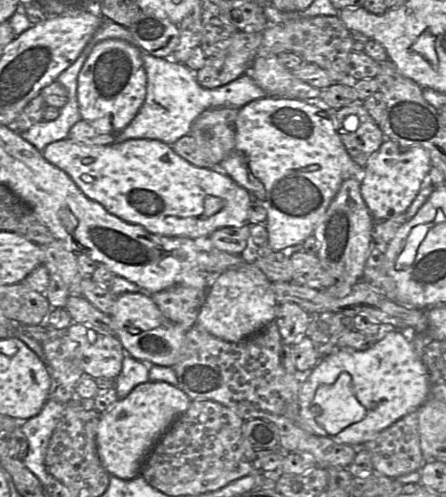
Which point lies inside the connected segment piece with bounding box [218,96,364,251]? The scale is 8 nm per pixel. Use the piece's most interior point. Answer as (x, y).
(288, 154)

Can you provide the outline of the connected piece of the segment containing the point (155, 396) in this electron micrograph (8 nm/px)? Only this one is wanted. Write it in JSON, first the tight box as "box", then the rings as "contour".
{"box":[97,381,191,480],"contour":[[[164,381],[137,385],[125,398],[101,413],[97,429],[97,453],[110,475],[123,480],[137,477],[155,444],[190,406],[191,399],[179,387]]]}

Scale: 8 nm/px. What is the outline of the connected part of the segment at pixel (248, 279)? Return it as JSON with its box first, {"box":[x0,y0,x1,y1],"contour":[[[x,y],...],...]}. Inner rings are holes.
{"box":[196,263,277,342],"contour":[[[247,263],[214,276],[196,323],[222,340],[238,342],[274,321],[276,314],[277,301],[271,281],[254,263]]]}

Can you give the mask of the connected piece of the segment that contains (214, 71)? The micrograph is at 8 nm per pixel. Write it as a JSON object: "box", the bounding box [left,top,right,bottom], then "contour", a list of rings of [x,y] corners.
{"box":[195,30,262,89],"contour":[[[238,30],[231,45],[216,57],[206,58],[202,68],[195,72],[198,83],[207,89],[223,86],[248,73],[257,57],[258,48],[262,43],[262,32],[243,32]]]}

